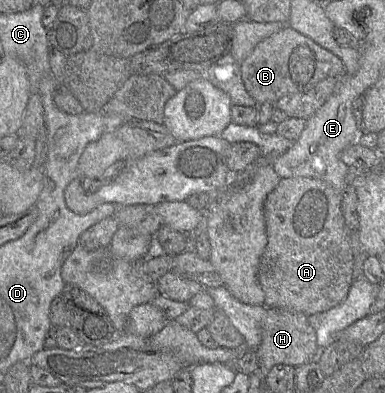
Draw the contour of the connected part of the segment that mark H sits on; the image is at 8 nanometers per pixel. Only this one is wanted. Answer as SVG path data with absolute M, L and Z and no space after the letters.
M271 307L261 324L261 341L256 347L255 354L258 366L266 376L275 364L286 364L298 367L312 361L317 350L317 337L308 321L308 315L284 308Z

